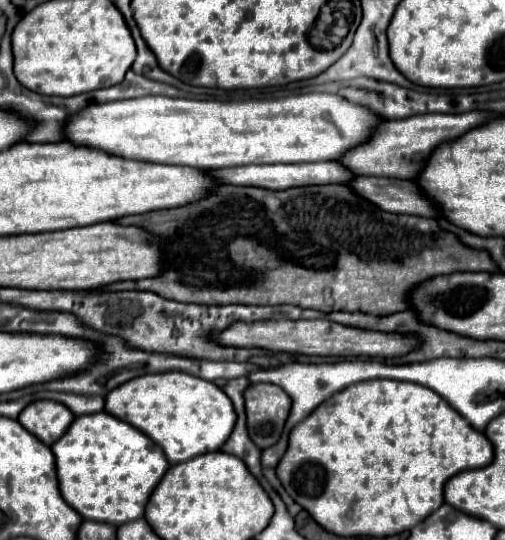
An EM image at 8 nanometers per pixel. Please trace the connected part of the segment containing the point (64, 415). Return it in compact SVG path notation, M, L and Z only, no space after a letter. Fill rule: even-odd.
M33 401L19 415L19 423L49 447L65 435L73 419L73 413L55 401Z

